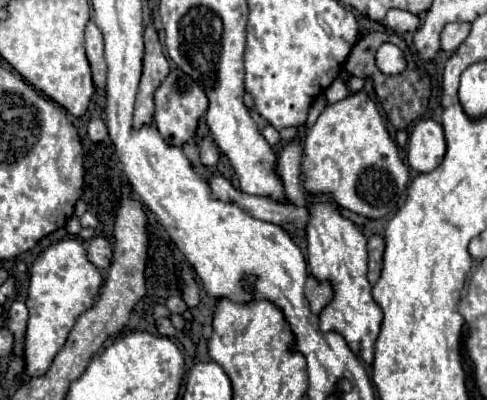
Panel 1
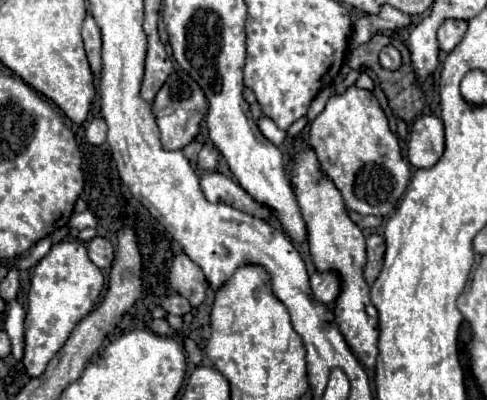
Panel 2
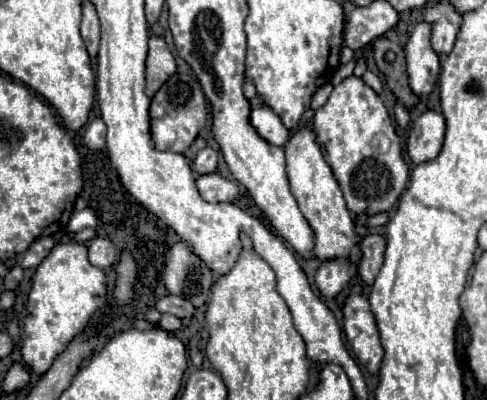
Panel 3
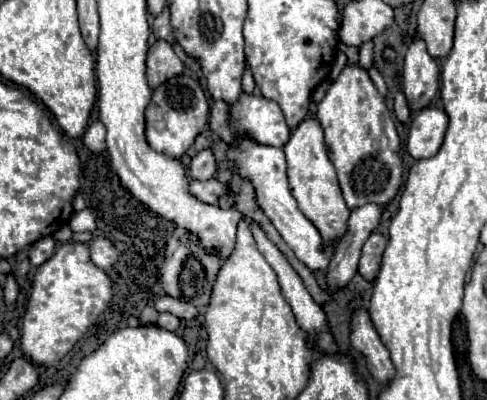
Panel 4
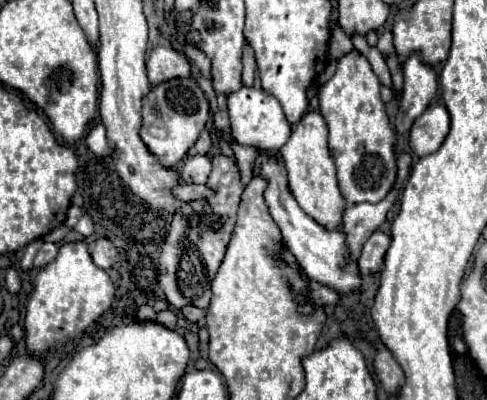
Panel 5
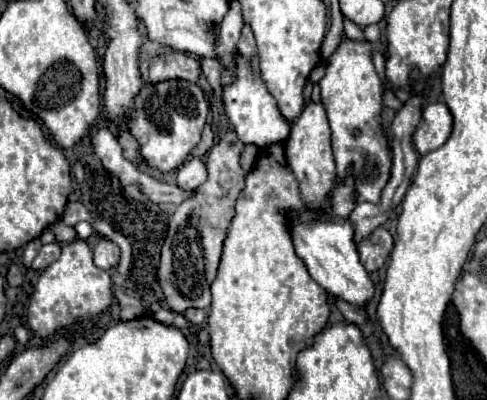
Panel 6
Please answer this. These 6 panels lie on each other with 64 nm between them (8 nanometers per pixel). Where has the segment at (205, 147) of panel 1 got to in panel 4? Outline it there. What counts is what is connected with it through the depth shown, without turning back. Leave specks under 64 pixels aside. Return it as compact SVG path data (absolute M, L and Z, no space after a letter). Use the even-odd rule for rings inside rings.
M202 150L190 160L188 176L192 180L210 180L214 176L214 172L216 172L216 160L210 150Z

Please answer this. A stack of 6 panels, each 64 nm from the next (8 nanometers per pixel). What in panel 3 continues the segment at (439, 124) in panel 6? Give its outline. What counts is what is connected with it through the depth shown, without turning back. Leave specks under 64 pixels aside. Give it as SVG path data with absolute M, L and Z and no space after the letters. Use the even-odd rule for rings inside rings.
M426 110L412 122L406 150L414 164L434 160L440 154L444 142L444 130L446 130L444 116L434 110Z

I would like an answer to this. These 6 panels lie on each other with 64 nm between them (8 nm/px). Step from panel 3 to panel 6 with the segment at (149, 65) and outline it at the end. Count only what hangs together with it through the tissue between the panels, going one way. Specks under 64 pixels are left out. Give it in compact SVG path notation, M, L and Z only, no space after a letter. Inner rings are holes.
M166 52L164 62L160 56L160 58L152 60L152 64L150 64L150 80L152 82L172 80L172 78L198 82L200 76L202 76L202 70L200 70L198 58L182 54L182 52Z

